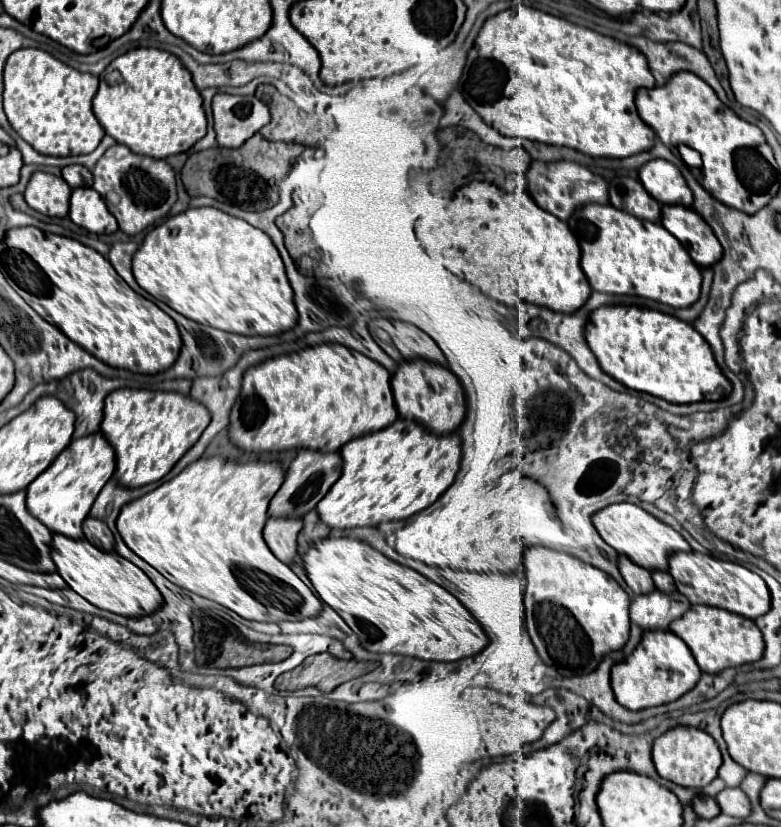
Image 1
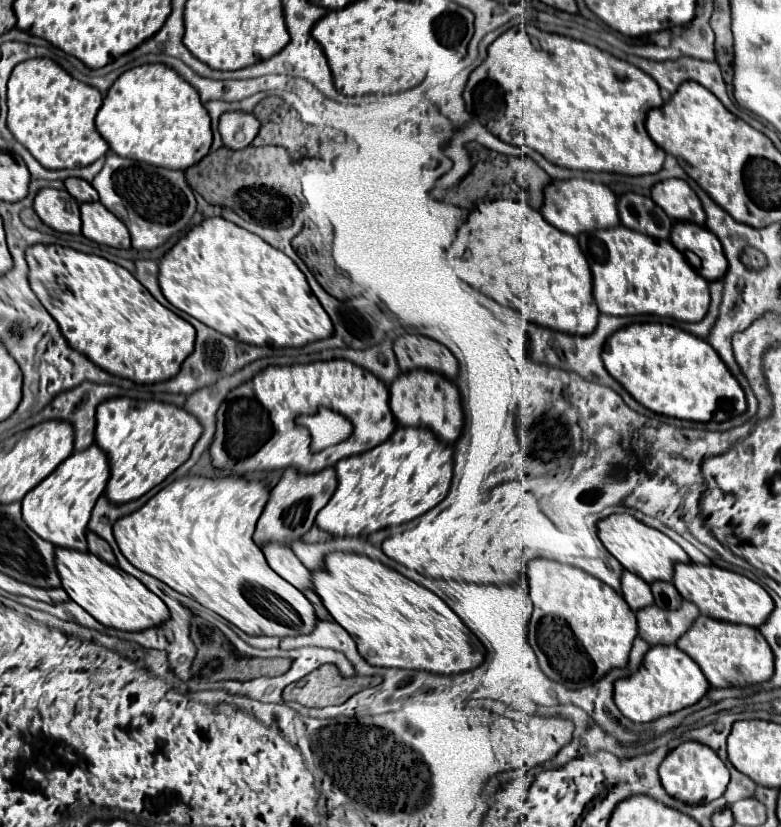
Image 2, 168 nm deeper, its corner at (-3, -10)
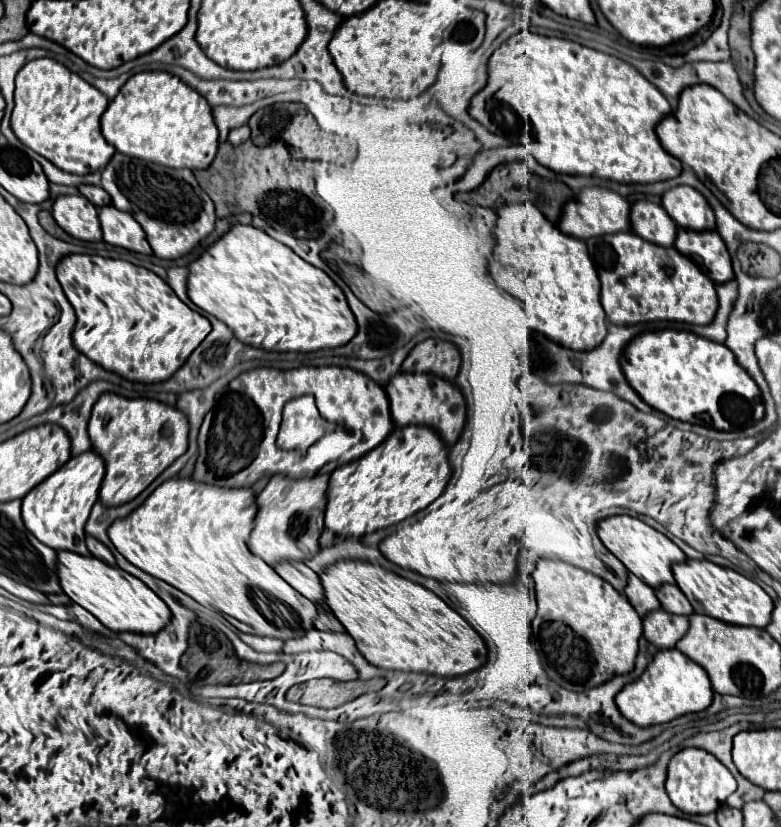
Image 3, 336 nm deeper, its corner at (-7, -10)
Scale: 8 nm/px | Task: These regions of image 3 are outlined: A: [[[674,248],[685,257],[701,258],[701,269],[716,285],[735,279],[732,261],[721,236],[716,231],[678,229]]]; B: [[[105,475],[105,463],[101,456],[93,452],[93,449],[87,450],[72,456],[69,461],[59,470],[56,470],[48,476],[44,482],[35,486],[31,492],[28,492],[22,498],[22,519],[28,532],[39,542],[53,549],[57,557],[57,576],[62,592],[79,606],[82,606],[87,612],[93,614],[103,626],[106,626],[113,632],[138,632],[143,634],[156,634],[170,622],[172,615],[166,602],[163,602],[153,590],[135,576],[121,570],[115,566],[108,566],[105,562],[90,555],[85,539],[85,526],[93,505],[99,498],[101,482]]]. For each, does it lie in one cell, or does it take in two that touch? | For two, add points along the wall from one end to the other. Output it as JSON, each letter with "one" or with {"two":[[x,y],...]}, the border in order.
{"A":"one","B":{"two":[[55,552],[68,550],[82,555],[89,555]]}}

